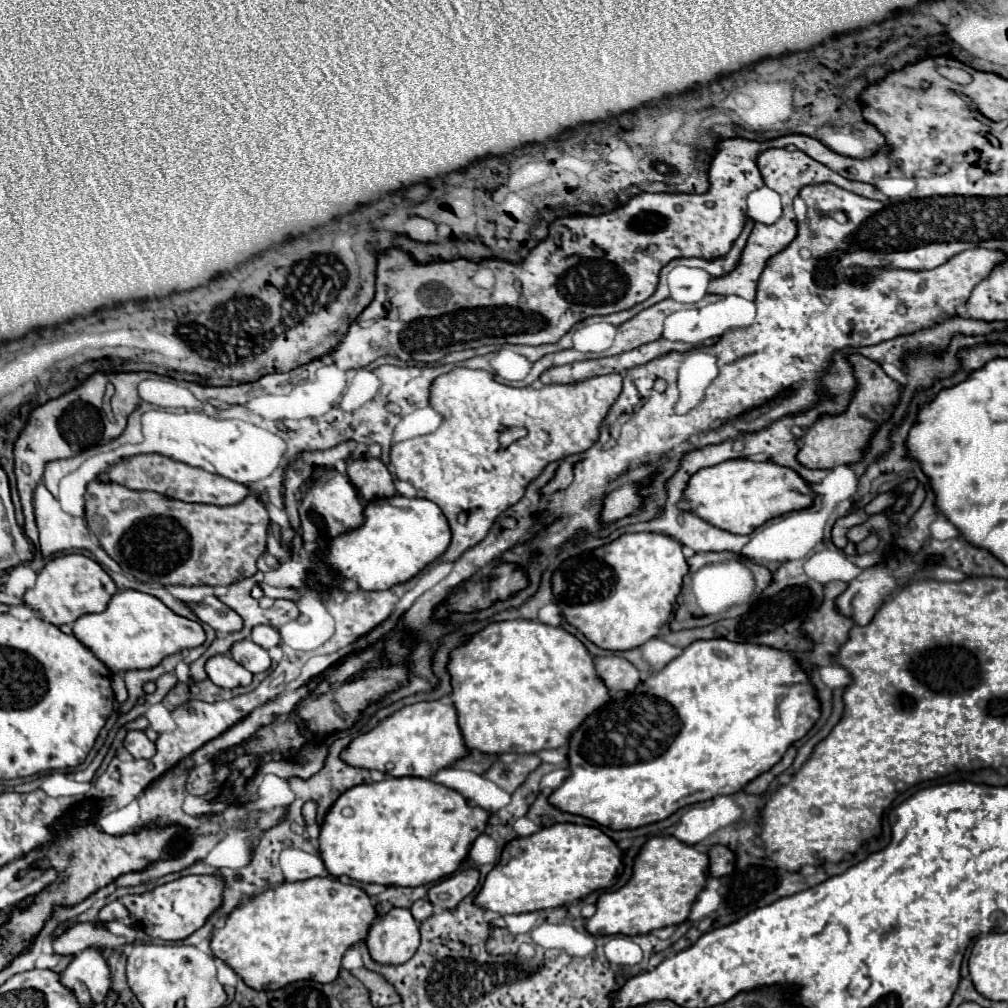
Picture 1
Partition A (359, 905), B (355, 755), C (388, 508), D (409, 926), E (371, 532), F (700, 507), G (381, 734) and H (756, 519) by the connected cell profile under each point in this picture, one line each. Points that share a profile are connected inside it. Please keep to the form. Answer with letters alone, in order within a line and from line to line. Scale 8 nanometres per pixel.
A
B G
C E
D
F H

